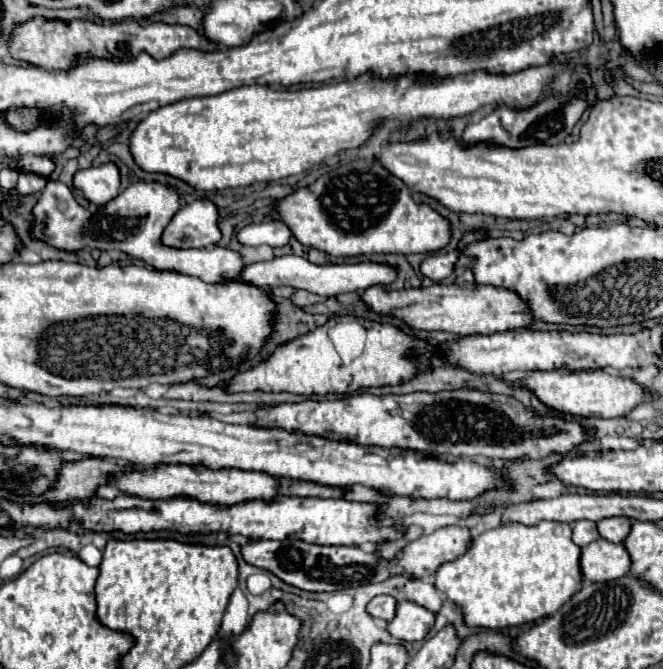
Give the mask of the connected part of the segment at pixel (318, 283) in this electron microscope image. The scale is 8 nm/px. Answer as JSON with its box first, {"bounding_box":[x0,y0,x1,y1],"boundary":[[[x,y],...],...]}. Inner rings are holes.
{"bounding_box":[239,255,397,297],"boundary":[[[285,255],[285,257],[275,257],[265,263],[251,263],[243,269],[239,275],[241,281],[257,285],[257,287],[277,287],[277,285],[289,285],[293,289],[305,289],[317,295],[325,297],[335,297],[341,293],[351,293],[351,291],[365,291],[373,285],[391,285],[397,279],[397,267],[387,265],[387,263],[331,263],[331,265],[315,265],[307,261],[305,257],[297,255]]]}

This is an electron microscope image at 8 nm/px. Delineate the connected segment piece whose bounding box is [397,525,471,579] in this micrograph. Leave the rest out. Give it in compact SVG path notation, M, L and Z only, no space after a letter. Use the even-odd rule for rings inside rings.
M447 525L431 535L421 535L403 547L403 555L397 561L407 575L427 579L441 567L461 557L471 543L471 529L461 525Z

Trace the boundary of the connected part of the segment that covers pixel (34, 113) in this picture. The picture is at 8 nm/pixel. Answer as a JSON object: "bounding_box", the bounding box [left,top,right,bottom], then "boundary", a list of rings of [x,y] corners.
{"bounding_box":[3,109,39,131],"boundary":[[[11,109],[3,119],[17,131],[31,131],[37,127],[39,109]]]}

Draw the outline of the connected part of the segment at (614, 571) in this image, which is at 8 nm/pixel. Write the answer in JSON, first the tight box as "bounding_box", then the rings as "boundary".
{"bounding_box":[581,539,631,581],"boundary":[[[597,539],[581,551],[581,571],[591,581],[611,581],[627,575],[631,569],[629,551],[623,543]]]}

